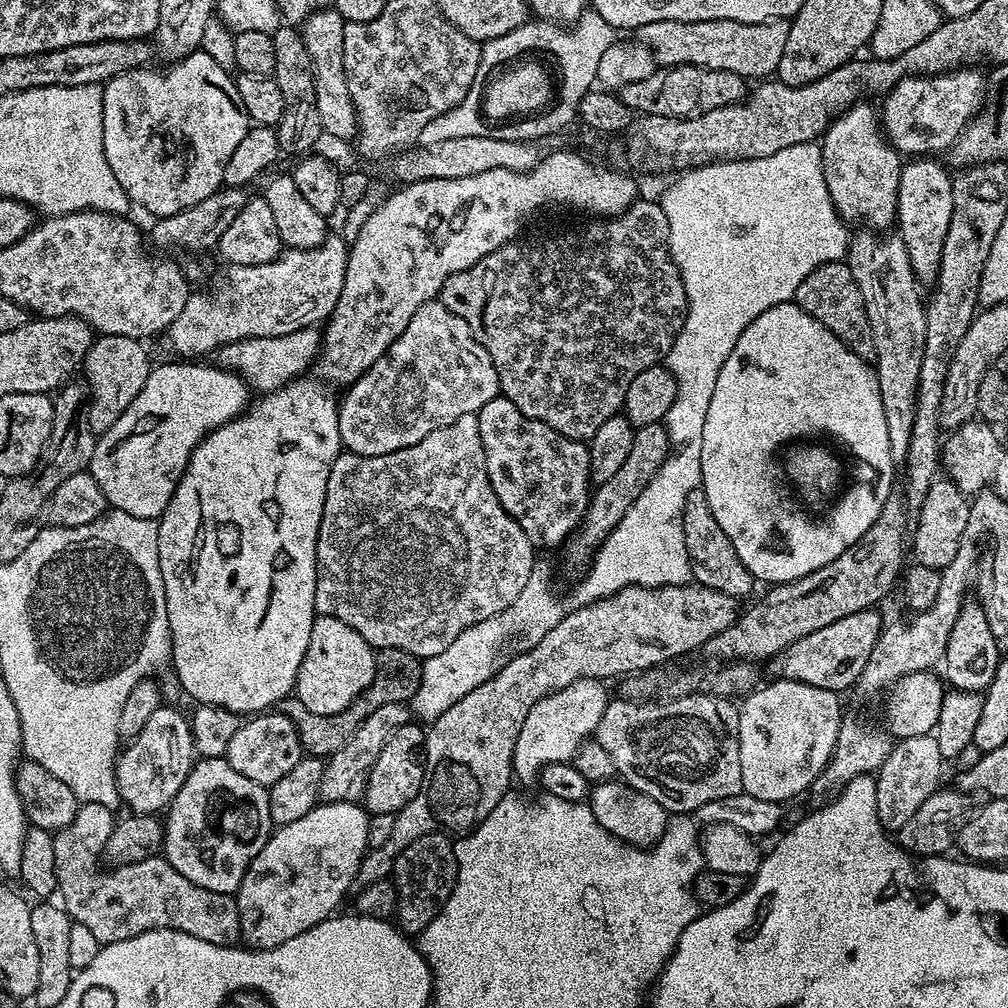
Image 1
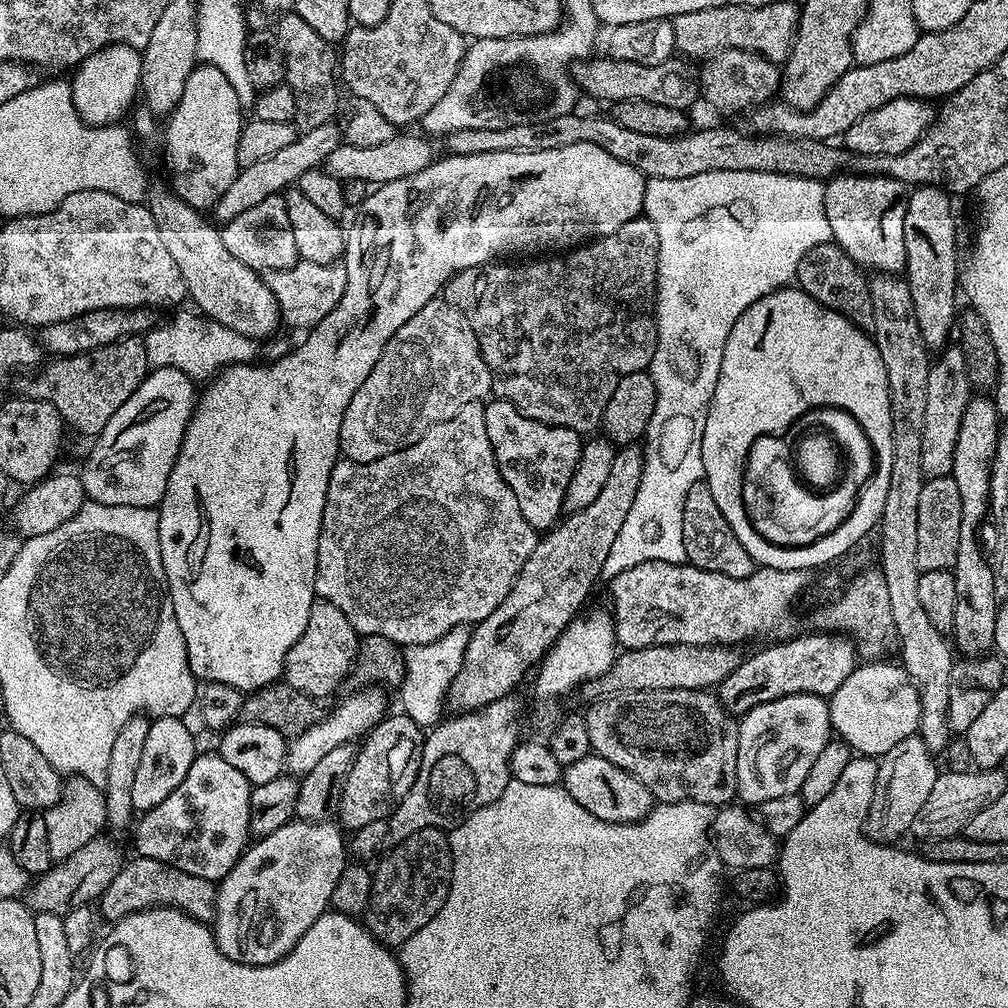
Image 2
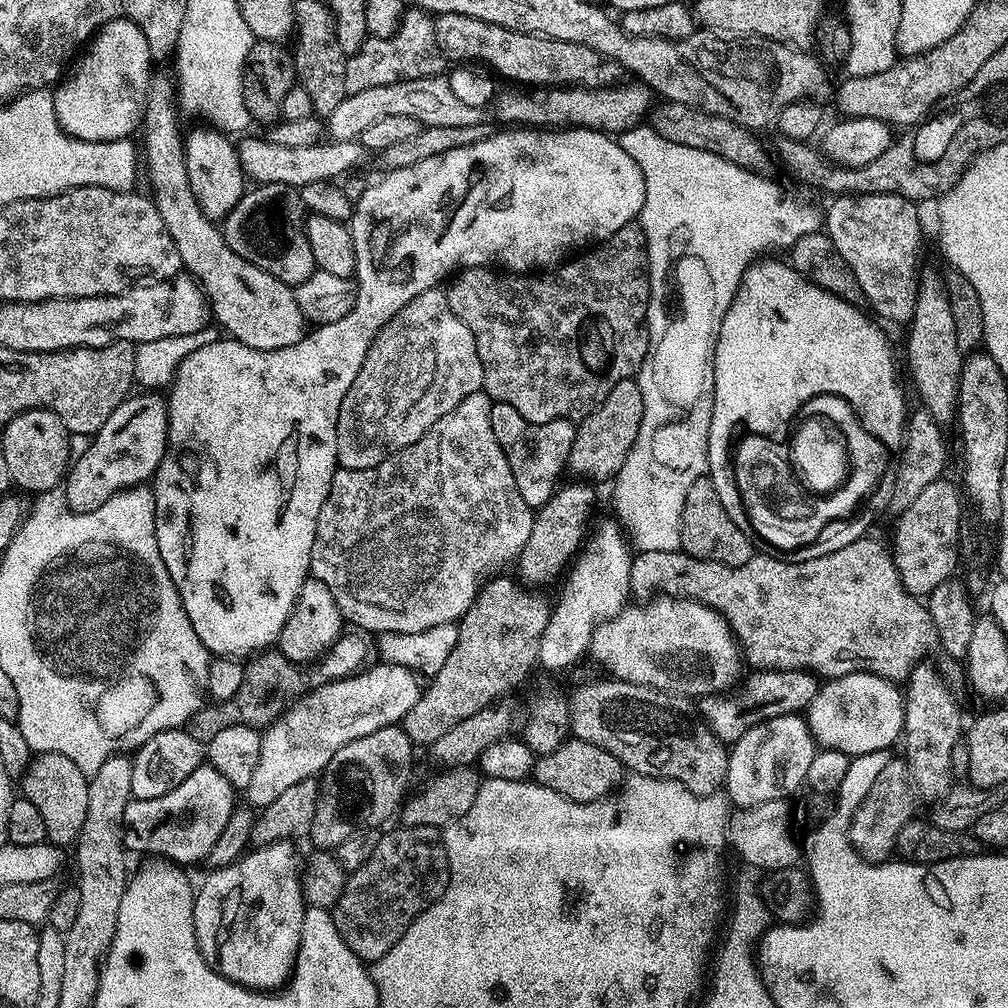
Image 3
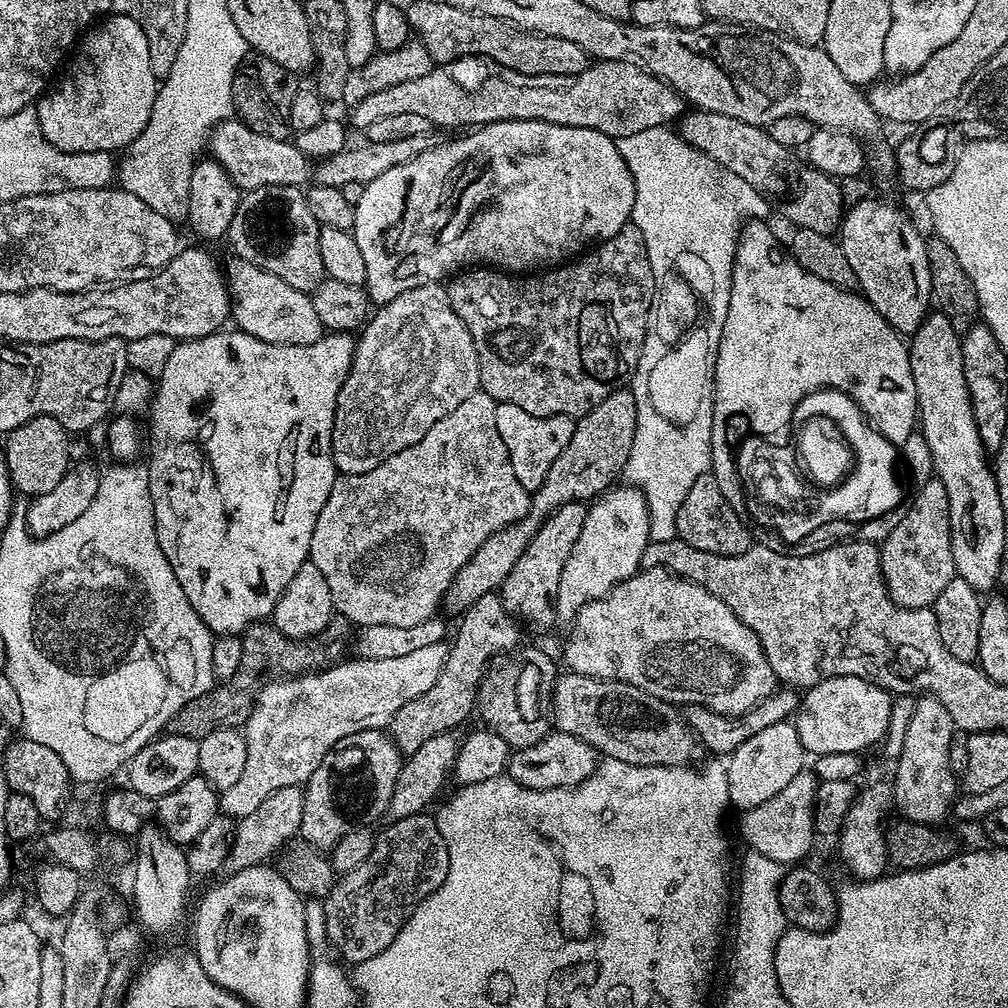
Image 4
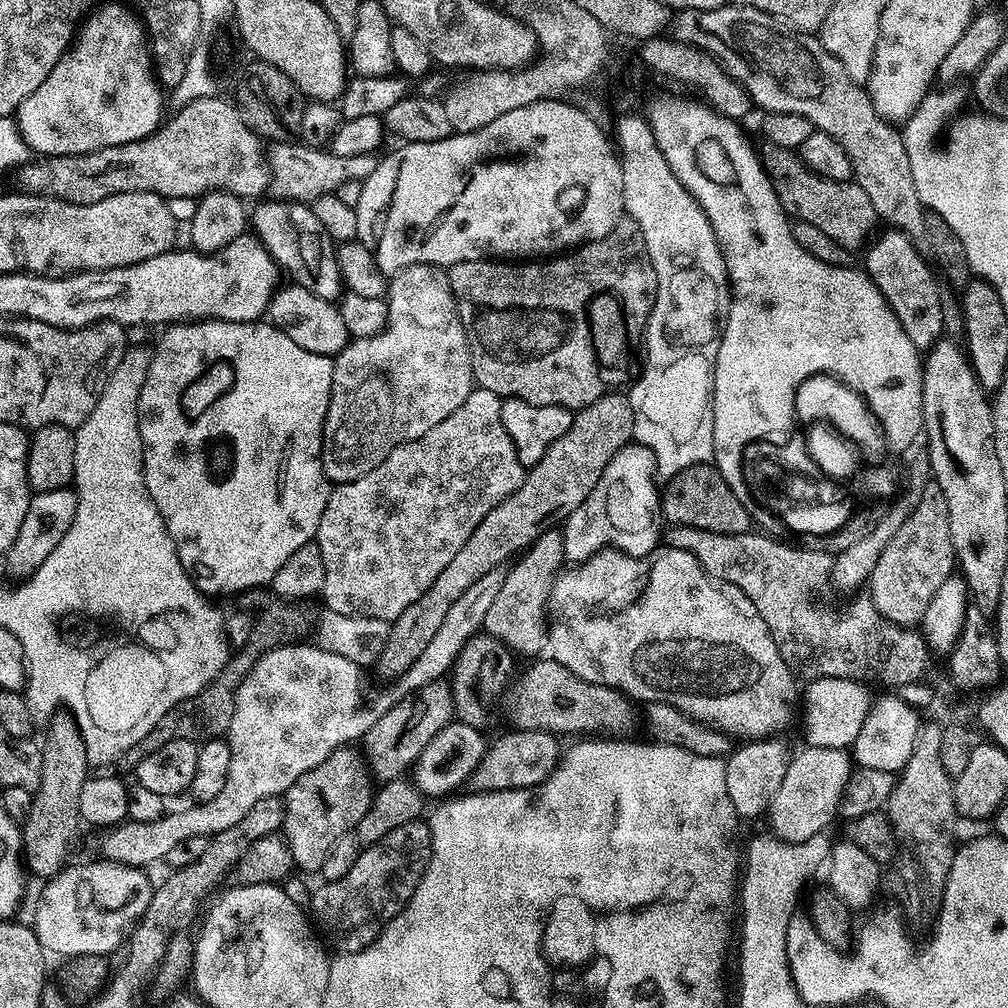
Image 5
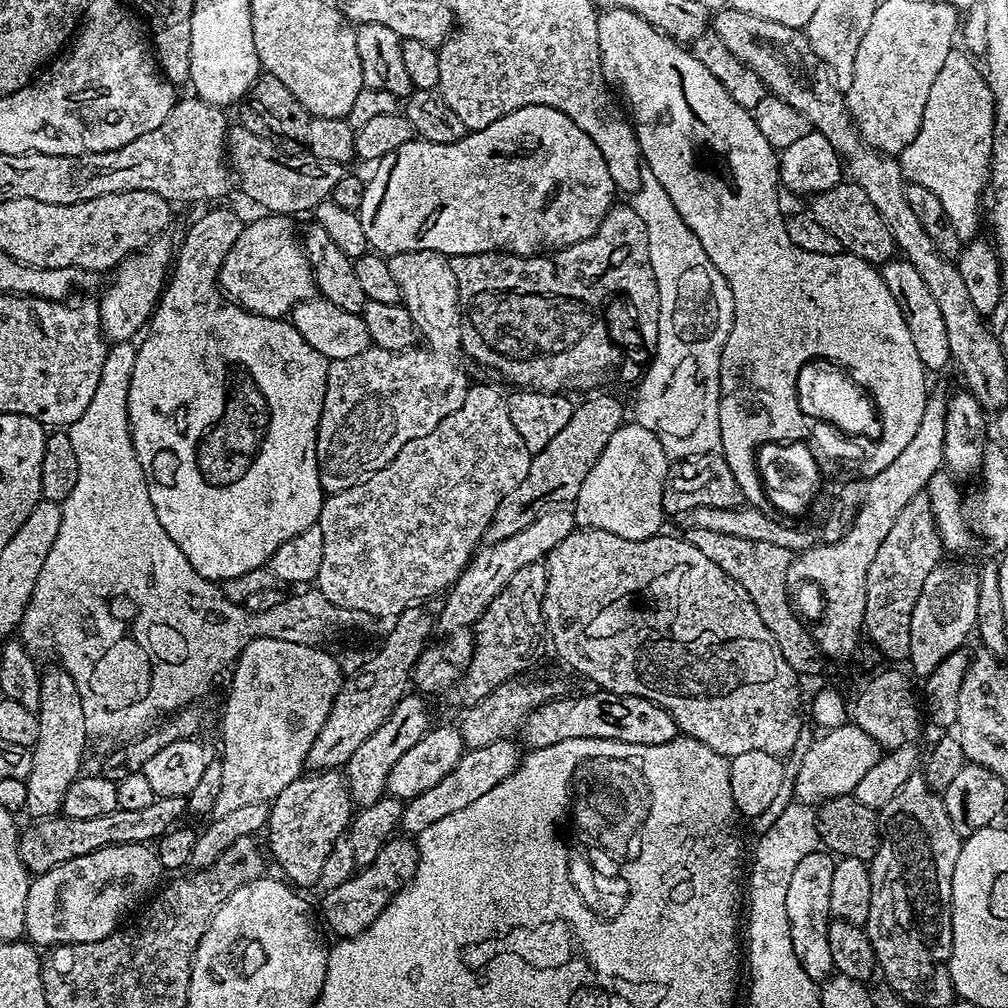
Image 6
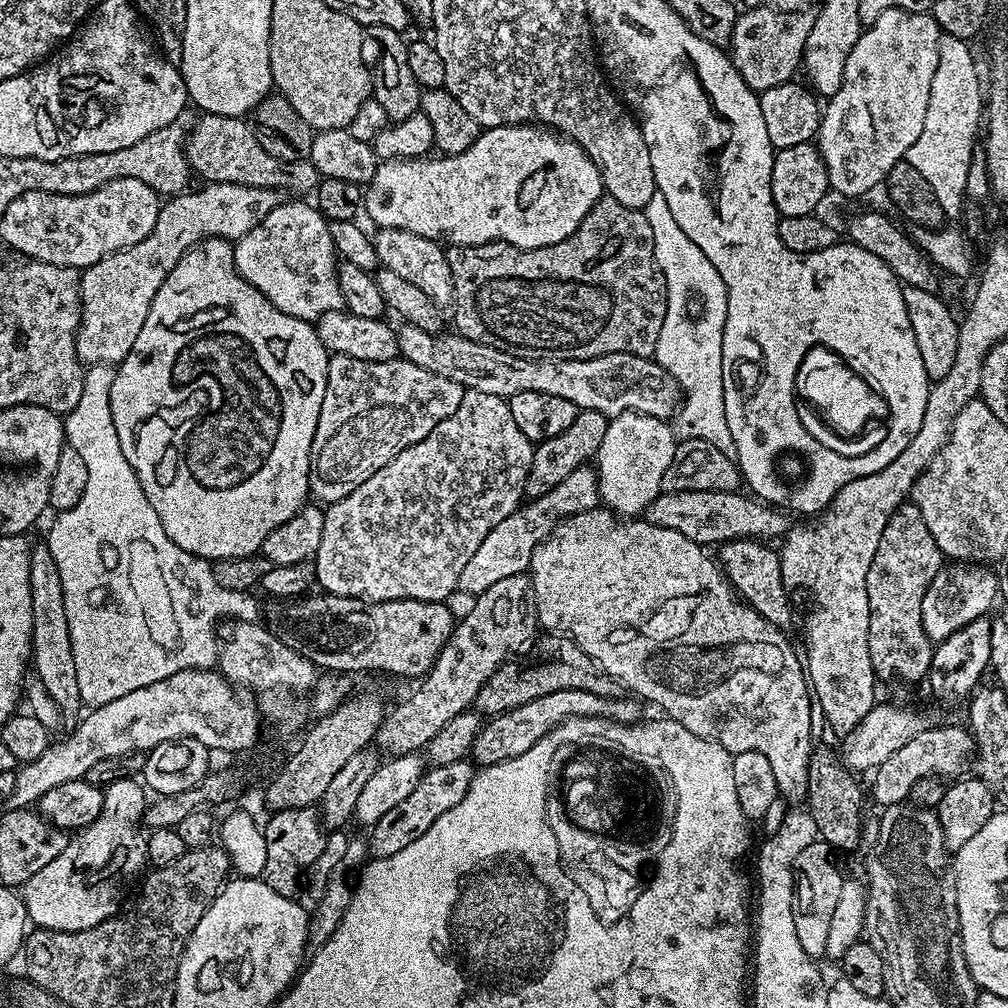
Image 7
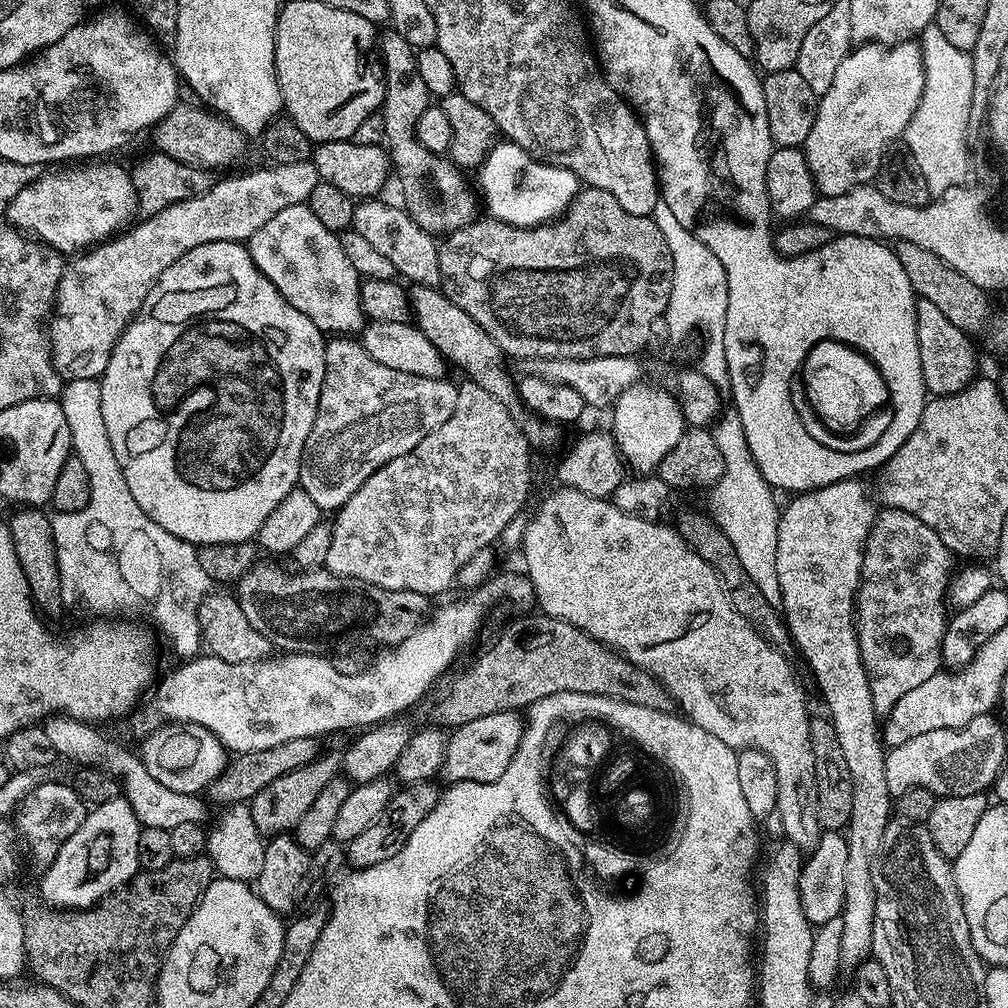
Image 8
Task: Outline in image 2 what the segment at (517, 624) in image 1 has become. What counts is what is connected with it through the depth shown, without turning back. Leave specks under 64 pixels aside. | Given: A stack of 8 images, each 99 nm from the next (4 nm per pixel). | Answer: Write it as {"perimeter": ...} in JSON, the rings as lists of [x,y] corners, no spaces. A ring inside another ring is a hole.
{"perimeter":[[[469,625],[454,626],[450,630],[429,644],[410,644],[404,648],[404,691],[403,715],[421,728],[431,729],[440,723],[446,710],[446,701],[452,686],[456,682],[456,675],[460,673],[460,667],[464,665],[464,655],[470,635]]]}

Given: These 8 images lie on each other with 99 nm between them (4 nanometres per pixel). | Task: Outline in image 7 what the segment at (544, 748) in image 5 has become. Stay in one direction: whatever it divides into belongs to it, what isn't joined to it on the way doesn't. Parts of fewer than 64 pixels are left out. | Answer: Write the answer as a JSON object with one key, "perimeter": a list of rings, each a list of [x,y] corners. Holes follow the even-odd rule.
{"perimeter":[[[467,759],[429,767],[414,794],[398,802],[394,810],[382,814],[382,818],[371,825],[372,836],[367,837],[371,855],[381,860],[390,854],[398,854],[398,850],[406,850],[406,846],[410,846],[414,838],[422,838],[422,834],[426,834],[426,830],[430,830],[430,826],[434,826],[434,822],[438,822],[438,818],[446,814],[446,810],[452,810],[454,806],[458,806],[458,802],[462,802],[462,798],[466,798],[474,777],[471,767],[473,765]]]}

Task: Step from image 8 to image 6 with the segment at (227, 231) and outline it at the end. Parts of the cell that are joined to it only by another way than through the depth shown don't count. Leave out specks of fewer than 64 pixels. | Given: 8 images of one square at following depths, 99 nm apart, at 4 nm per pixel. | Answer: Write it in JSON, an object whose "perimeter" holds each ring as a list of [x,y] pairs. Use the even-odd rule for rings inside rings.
{"perimeter":[[[161,234],[152,240],[144,249],[134,252],[118,264],[113,271],[113,278],[110,288],[103,289],[102,298],[99,297],[99,316],[100,329],[104,338],[111,343],[127,343],[134,337],[138,330],[140,331],[149,323],[152,314],[155,312],[156,305],[159,303],[160,294],[163,292],[166,284],[165,280],[170,272],[171,264],[174,260],[174,242],[166,234]]]}

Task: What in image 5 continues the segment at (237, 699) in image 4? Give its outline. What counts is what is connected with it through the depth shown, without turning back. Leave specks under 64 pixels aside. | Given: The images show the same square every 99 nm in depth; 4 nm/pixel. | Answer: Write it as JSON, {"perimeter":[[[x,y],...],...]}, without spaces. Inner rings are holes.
{"perimeter":[[[279,598],[271,599],[265,602],[264,613],[261,614],[260,620],[258,616],[253,623],[252,633],[246,646],[239,649],[215,678],[202,690],[198,690],[198,694],[194,694],[190,698],[178,702],[170,710],[166,710],[166,714],[162,714],[162,718],[158,718],[158,722],[154,722],[154,730],[150,730],[150,734],[146,734],[146,738],[134,742],[134,746],[130,746],[130,750],[126,750],[120,755],[119,767],[135,770],[142,762],[142,758],[154,754],[154,750],[166,746],[166,742],[175,740],[203,742],[223,737],[227,733],[230,718],[234,718],[234,702],[238,686],[244,681],[246,674],[250,674],[257,658],[271,648],[278,648],[285,642],[292,642],[303,637],[300,636],[304,632],[303,614],[292,612],[293,605],[291,603]]]}

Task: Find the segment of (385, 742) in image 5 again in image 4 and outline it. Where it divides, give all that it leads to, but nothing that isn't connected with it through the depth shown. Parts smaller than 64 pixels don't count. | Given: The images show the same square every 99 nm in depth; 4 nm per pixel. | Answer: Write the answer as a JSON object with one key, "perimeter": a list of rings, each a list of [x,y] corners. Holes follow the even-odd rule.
{"perimeter":[[[495,591],[478,598],[478,602],[470,605],[459,620],[456,641],[451,641],[448,661],[438,682],[430,686],[426,694],[406,702],[406,706],[394,714],[390,735],[401,754],[415,752],[433,736],[456,730],[468,715],[471,717],[476,706],[476,691],[480,688],[484,673],[488,671],[489,661],[493,656],[511,653],[521,643],[521,625],[515,616],[509,614],[504,601]]]}

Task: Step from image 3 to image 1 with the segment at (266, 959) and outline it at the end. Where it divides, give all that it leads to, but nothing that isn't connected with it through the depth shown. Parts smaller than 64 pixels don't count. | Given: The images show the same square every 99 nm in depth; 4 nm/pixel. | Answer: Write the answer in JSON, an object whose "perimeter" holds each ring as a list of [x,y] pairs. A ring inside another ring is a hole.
{"perimeter":[[[321,802],[310,810],[310,814],[302,814],[302,818],[298,818],[298,822],[281,824],[273,831],[272,836],[266,842],[266,846],[262,846],[262,850],[258,850],[258,858],[254,858],[254,862],[250,862],[250,866],[246,870],[246,878],[242,878],[240,889],[234,893],[234,899],[238,906],[238,914],[240,915],[240,940],[247,947],[253,950],[259,950],[262,948],[282,946],[282,942],[290,942],[290,938],[298,938],[298,934],[302,934],[306,930],[313,928],[314,925],[320,924],[339,909],[336,907],[343,902],[344,895],[348,891],[350,891],[349,893],[353,891],[356,884],[356,875],[360,869],[360,863],[364,861],[364,857],[369,851],[368,817],[369,813],[359,803],[347,804],[347,802],[334,802],[330,804]]]}

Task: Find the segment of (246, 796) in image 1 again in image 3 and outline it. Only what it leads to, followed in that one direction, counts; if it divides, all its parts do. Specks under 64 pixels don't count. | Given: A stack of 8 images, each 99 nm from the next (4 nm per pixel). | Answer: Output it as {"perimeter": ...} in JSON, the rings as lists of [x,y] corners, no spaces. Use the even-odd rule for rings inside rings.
{"perimeter":[[[202,762],[174,790],[158,798],[132,799],[124,815],[124,847],[129,853],[149,852],[177,866],[207,861],[218,838],[226,830],[232,811],[238,807],[237,789],[211,764]]]}

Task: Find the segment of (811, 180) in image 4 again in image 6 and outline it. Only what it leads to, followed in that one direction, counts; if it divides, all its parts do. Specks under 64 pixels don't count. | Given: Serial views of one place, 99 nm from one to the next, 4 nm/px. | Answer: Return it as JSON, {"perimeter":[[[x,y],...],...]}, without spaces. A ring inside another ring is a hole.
{"perimeter":[[[841,182],[825,192],[819,192],[818,195],[811,197],[810,214],[834,238],[838,238],[841,249],[846,252],[853,252],[858,258],[869,260],[871,264],[883,266],[897,255],[898,249],[894,240],[894,234],[890,234],[890,226],[878,214],[874,208],[874,202],[866,198],[866,190],[862,186],[851,182]]]}

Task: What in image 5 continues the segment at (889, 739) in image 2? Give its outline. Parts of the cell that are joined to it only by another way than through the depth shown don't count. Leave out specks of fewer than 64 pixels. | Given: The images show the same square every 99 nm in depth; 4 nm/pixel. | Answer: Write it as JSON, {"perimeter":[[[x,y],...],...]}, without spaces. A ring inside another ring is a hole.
{"perimeter":[[[819,676],[816,680],[808,680],[806,686],[808,689],[805,692],[803,689],[802,692],[804,736],[808,739],[805,741],[813,748],[851,749],[871,710],[874,701],[873,694],[868,693],[871,691],[859,680],[830,678],[829,676]]]}

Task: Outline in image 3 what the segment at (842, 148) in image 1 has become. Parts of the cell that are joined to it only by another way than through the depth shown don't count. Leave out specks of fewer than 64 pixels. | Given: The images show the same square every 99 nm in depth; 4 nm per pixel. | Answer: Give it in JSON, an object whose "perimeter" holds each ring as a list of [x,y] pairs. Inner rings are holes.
{"perimeter":[[[840,194],[833,200],[828,212],[826,208],[827,234],[854,270],[865,301],[872,303],[871,311],[881,321],[911,321],[916,301],[916,259],[920,256],[919,207],[905,196],[894,194]]]}

